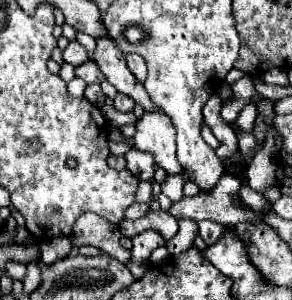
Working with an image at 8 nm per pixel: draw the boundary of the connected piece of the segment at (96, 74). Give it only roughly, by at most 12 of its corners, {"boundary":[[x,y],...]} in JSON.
{"boundary":[[94,61],[78,65],[76,77],[88,85],[106,79]]}

